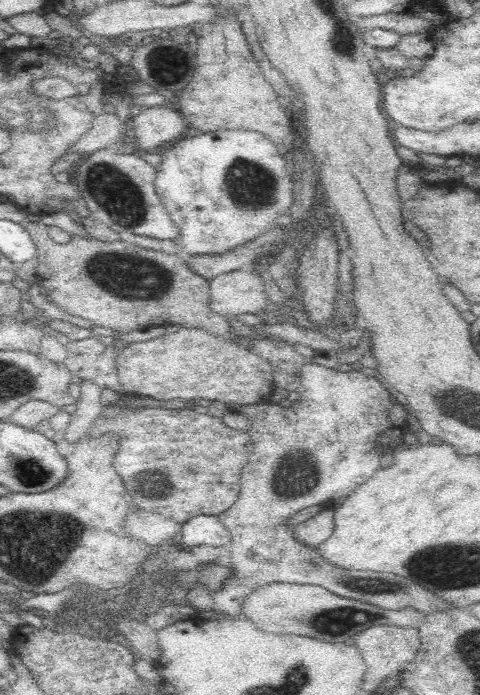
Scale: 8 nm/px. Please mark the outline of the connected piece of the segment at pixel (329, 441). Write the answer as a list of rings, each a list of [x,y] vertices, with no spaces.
[[[311,360],[306,361],[297,373],[301,382],[297,390],[299,401],[294,402],[289,409],[283,409],[278,404],[270,404],[269,400],[264,400],[258,404],[242,405],[241,409],[234,410],[254,420],[250,428],[250,434],[254,438],[254,454],[248,466],[242,470],[242,486],[238,502],[230,510],[218,516],[231,536],[231,544],[228,546],[231,561],[228,566],[229,575],[222,581],[223,585],[211,594],[213,608],[224,610],[228,614],[238,614],[242,598],[246,598],[250,592],[254,592],[260,586],[270,582],[300,582],[300,584],[320,584],[322,588],[330,590],[332,594],[338,594],[340,598],[359,600],[382,610],[396,612],[411,608],[420,612],[422,617],[433,616],[435,612],[449,614],[456,606],[406,578],[394,574],[378,574],[370,570],[356,572],[356,570],[328,566],[318,554],[312,552],[312,548],[306,548],[306,545],[295,540],[291,533],[292,528],[286,529],[286,520],[296,515],[300,508],[322,506],[326,502],[350,496],[360,484],[372,478],[374,472],[380,468],[376,466],[374,443],[382,442],[385,446],[394,446],[395,442],[400,440],[400,436],[406,433],[406,430],[402,431],[399,428],[408,427],[404,405],[393,400],[389,388],[378,376],[368,377],[355,369],[344,373],[337,371],[336,368],[322,367]]]

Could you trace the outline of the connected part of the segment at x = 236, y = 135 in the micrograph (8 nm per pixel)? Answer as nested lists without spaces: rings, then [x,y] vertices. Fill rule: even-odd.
[[[214,130],[214,132],[204,132],[204,134],[198,134],[196,136],[184,136],[180,138],[174,144],[166,148],[161,148],[157,153],[160,155],[162,162],[158,166],[158,172],[156,172],[156,180],[154,180],[154,188],[162,206],[165,208],[166,214],[172,219],[172,222],[177,228],[177,237],[172,239],[172,242],[176,244],[181,256],[220,256],[220,254],[228,254],[230,250],[234,250],[236,246],[242,246],[246,242],[252,242],[256,240],[262,234],[268,232],[276,221],[285,222],[288,210],[294,202],[294,185],[292,184],[292,175],[286,170],[286,164],[282,160],[283,156],[278,151],[276,144],[274,144],[271,138],[268,138],[264,134],[253,130]]]

